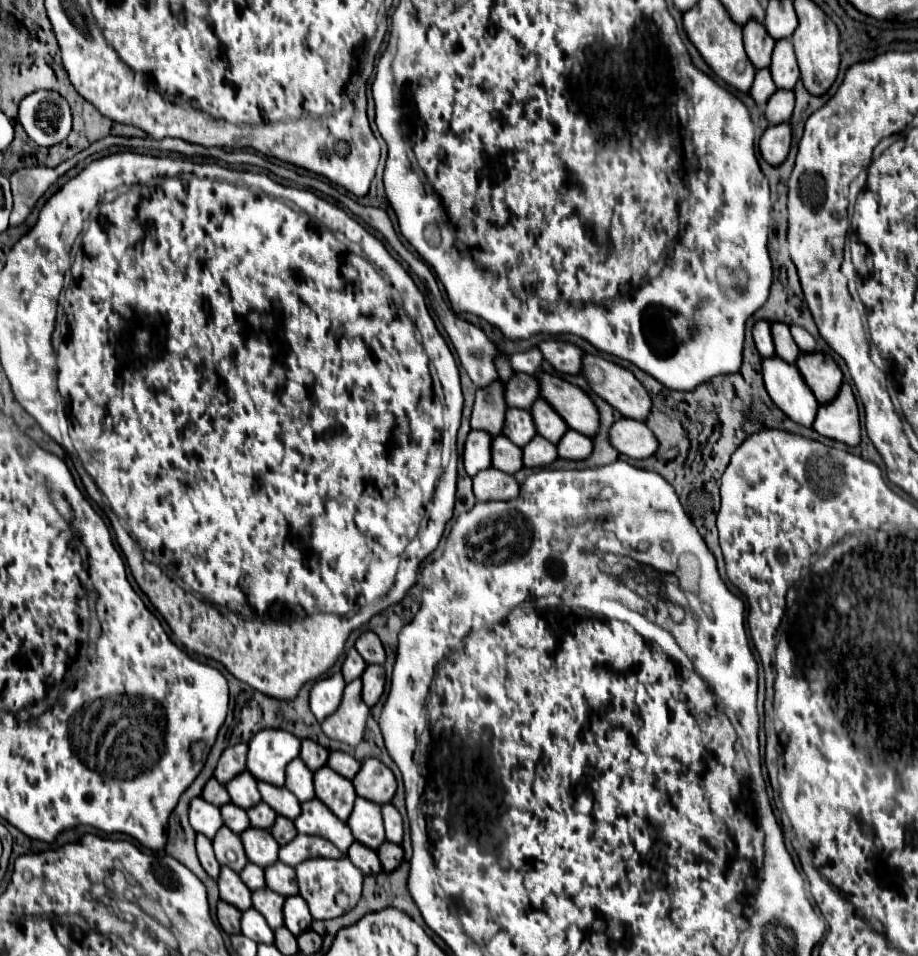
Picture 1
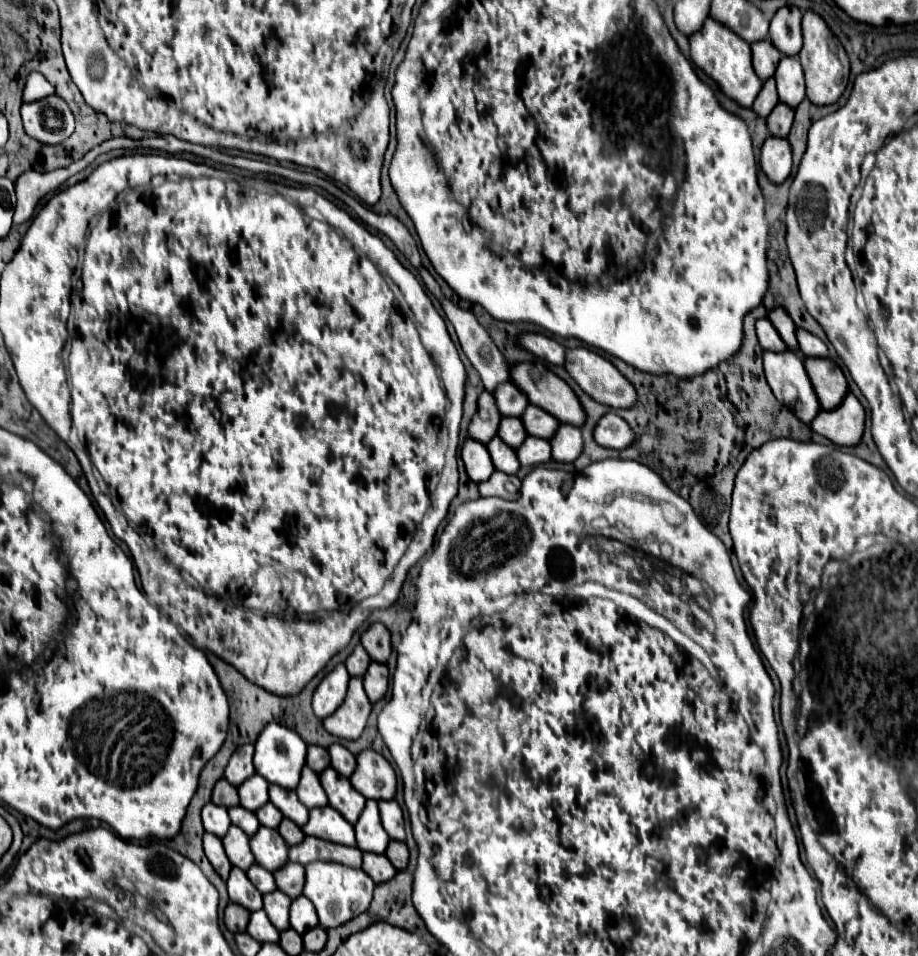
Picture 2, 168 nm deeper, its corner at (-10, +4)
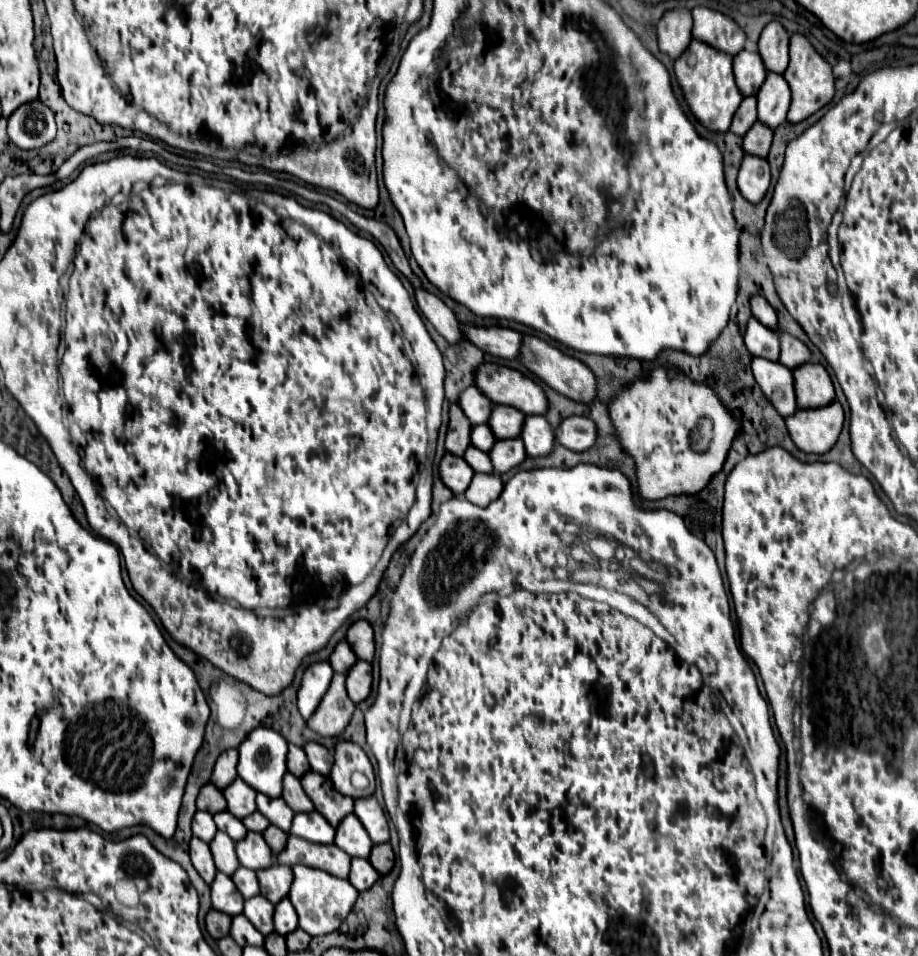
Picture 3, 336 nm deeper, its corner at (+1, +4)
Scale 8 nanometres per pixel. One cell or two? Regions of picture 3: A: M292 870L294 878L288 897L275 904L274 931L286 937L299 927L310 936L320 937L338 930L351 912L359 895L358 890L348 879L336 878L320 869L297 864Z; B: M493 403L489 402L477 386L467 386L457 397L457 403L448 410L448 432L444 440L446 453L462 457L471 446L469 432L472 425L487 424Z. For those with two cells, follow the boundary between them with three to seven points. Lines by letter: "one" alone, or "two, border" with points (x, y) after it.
A: two, border (287, 897), (297, 914), (298, 926)
B: two, border (457, 403), (463, 416), (471, 425)

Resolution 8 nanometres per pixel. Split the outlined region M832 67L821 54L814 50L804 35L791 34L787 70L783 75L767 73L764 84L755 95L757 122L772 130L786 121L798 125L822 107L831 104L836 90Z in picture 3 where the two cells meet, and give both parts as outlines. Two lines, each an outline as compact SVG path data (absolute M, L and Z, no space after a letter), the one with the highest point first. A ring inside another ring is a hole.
M800 33L791 34L789 42L789 63L783 76L791 92L791 104L787 113L787 122L798 125L806 120L822 107L831 104L835 95L835 76L832 67L826 59L821 56L810 41Z
M767 73L766 80L755 95L757 101L757 122L775 130L787 121L791 104L788 82L780 74Z

